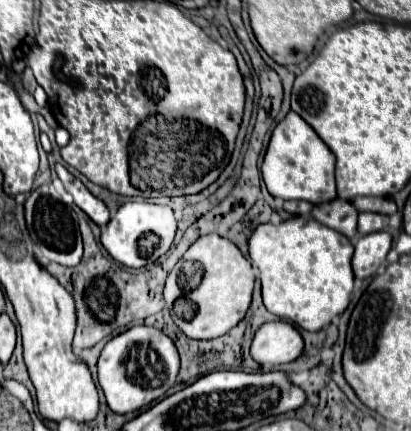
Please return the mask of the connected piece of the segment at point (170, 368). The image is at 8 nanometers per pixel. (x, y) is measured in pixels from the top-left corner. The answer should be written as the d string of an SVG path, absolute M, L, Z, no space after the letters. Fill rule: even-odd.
M136 325L104 345L98 359L98 383L108 407L118 415L126 415L136 413L166 395L166 391L176 383L178 367L180 359L172 339L160 329Z

